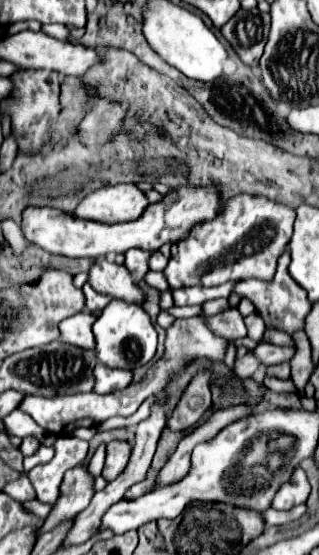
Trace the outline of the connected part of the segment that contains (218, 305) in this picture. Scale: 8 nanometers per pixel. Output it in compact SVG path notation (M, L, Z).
M219 298L212 301L207 301L202 304L203 314L206 316L216 315L231 308L227 298Z

